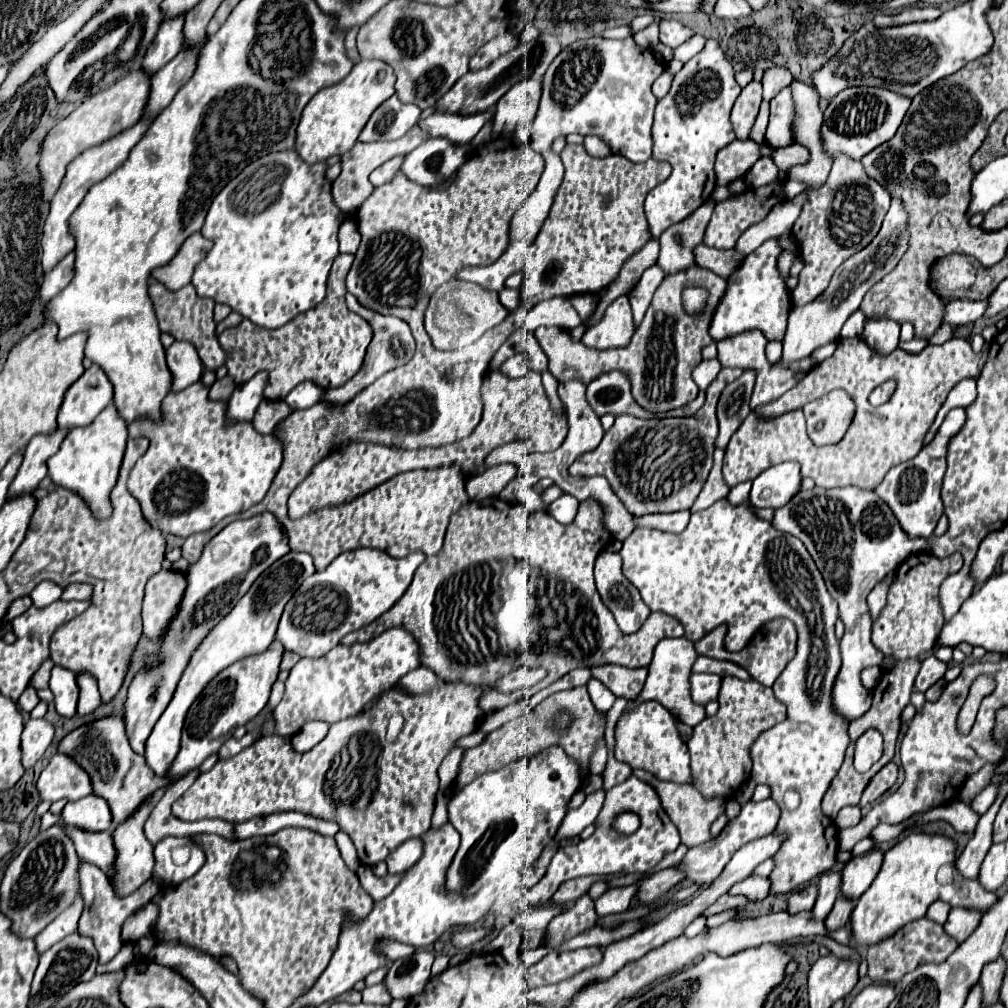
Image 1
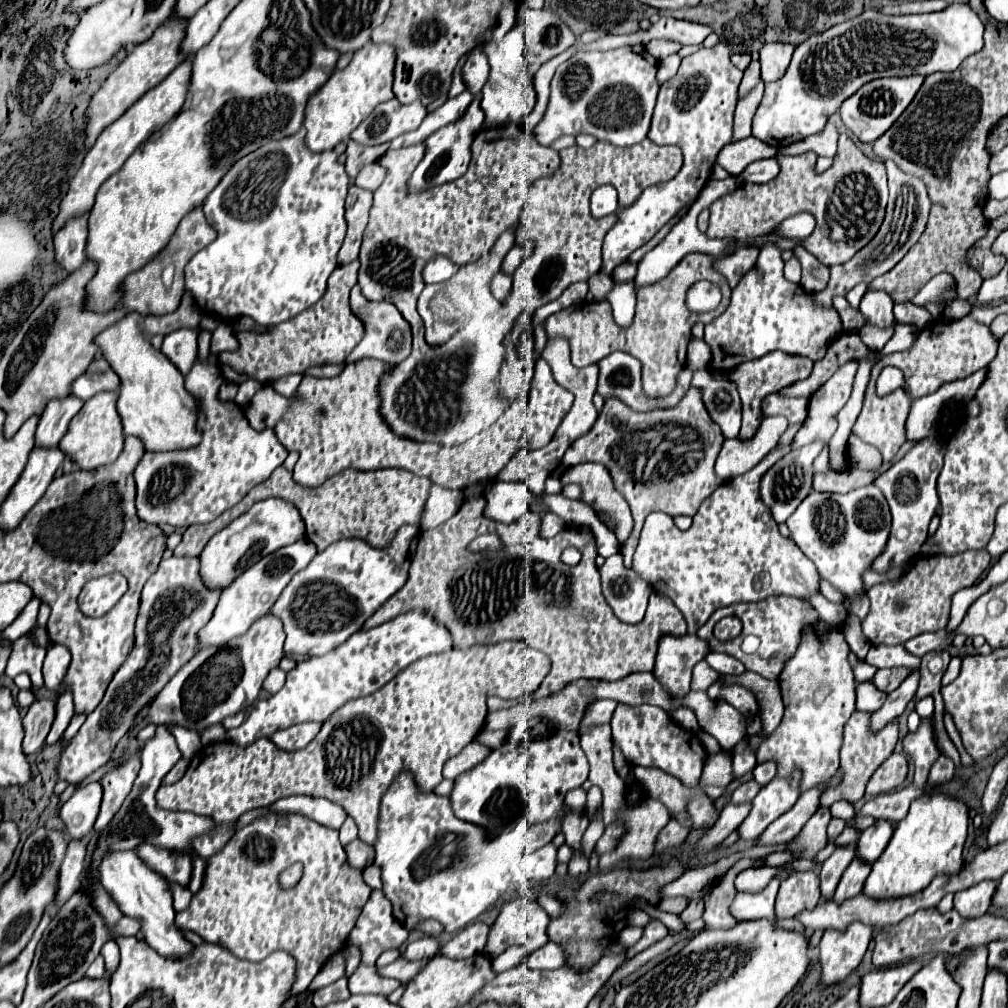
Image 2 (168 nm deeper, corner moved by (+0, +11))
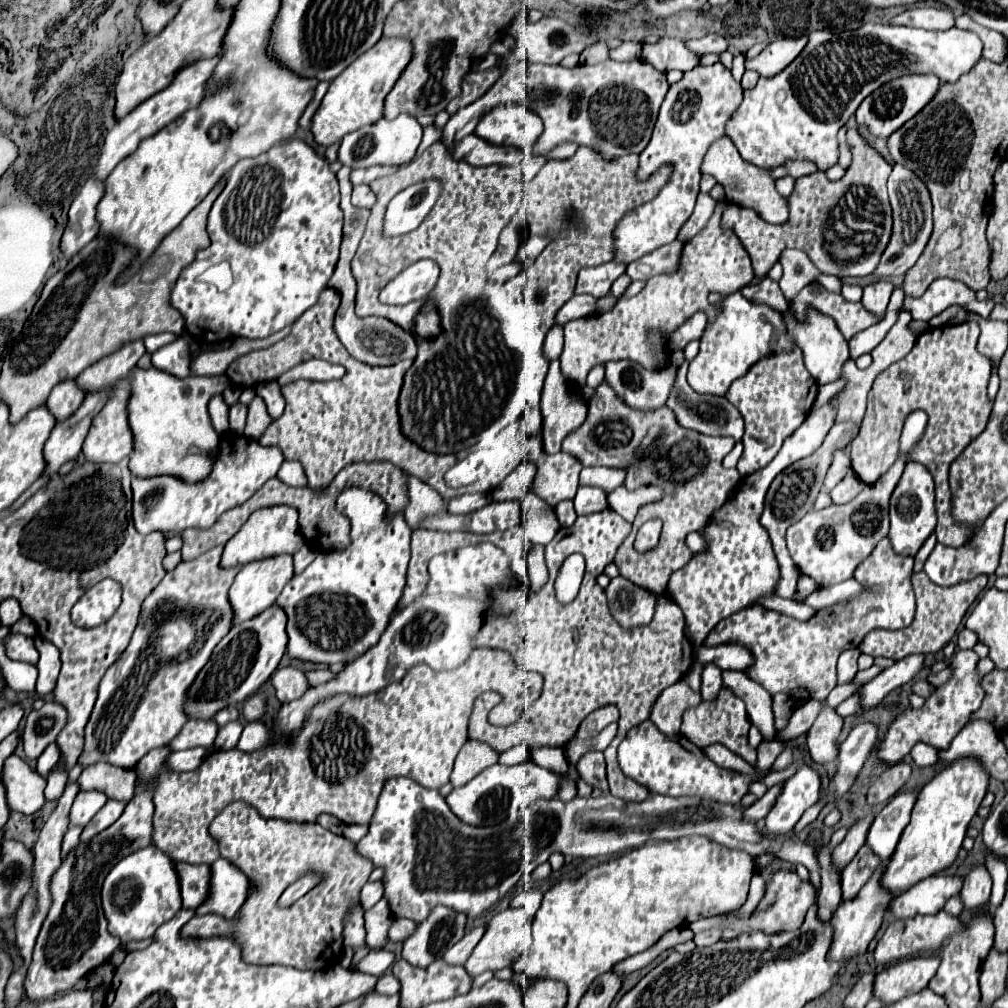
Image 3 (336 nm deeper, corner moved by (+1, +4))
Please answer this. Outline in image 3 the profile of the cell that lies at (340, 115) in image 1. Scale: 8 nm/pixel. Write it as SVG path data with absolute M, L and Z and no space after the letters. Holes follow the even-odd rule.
M383 38L375 48L369 48L359 60L351 62L329 86L319 110L311 120L311 132L315 142L321 146L331 146L341 142L345 134L359 130L361 126L373 124L383 116L383 102L405 66L411 60L411 42L405 38Z

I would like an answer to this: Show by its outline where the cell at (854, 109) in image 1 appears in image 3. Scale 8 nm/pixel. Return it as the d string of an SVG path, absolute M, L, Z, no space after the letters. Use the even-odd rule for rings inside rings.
M901 76L879 86L871 92L855 112L855 120L859 126L865 126L875 138L889 138L897 128L901 128L909 118L913 118L937 92L939 88L937 76Z

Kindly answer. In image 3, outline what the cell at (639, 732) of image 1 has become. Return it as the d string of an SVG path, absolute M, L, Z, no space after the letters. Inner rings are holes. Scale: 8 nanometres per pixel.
M645 720L627 732L619 744L619 764L629 778L637 780L653 794L699 796L707 800L719 800L723 804L739 804L747 792L747 784L751 782L751 776L715 766L715 762L711 762L701 748L695 747L682 734L667 736L659 732L651 720Z

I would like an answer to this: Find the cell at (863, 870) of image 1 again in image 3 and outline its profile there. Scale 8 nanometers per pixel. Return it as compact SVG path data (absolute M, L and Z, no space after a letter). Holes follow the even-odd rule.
M901 792L875 816L867 834L867 846L881 860L891 858L903 828L909 824L915 796L915 792Z

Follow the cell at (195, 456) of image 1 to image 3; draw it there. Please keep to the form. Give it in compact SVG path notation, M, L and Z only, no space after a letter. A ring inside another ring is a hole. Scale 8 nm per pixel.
M227 432L219 440L219 456L213 462L211 474L201 482L185 482L175 476L133 478L133 522L137 532L175 532L187 528L211 528L217 518L249 500L283 464L283 454L275 446L263 448L257 440L249 440L235 432Z

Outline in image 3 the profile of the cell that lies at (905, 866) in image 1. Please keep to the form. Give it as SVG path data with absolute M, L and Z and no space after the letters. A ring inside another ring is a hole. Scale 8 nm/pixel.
M965 758L947 766L921 788L911 812L911 822L903 830L895 852L881 874L881 886L887 892L901 894L907 888L915 886L919 880L935 876L941 870L949 868L957 860L967 826L977 814L977 808L987 792L987 784L989 774L985 772L985 768L979 768L979 762L975 758Z

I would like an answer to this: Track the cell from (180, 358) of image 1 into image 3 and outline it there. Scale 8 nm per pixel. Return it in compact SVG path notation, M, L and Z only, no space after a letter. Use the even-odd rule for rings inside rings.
M183 332L175 342L159 348L155 354L153 354L153 366L163 370L163 372L169 372L177 378L187 378L189 376L189 366L191 366L191 342L193 338Z

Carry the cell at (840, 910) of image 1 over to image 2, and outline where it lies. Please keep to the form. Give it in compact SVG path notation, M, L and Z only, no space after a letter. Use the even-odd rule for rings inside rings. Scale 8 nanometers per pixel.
M856 857L848 865L848 869L844 871L844 875L842 875L842 879L840 879L838 887L836 887L836 893L834 893L834 901L842 903L842 901L846 901L850 897L856 897L862 891L870 871L872 871L872 865L864 863L860 857Z

